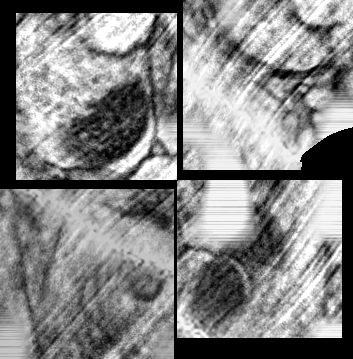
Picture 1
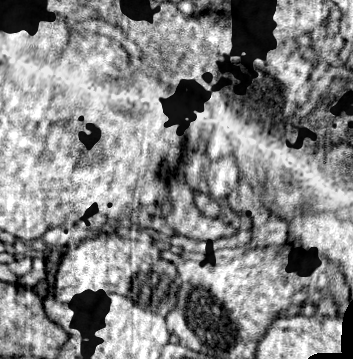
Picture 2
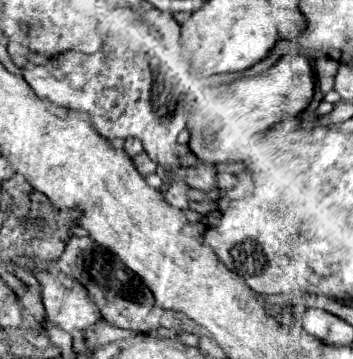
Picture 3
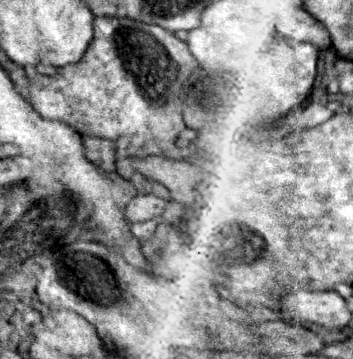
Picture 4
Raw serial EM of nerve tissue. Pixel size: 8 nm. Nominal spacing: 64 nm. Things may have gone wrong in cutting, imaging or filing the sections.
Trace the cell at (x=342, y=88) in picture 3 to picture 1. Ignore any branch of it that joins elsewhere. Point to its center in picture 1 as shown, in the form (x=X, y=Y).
(x=317, y=99)

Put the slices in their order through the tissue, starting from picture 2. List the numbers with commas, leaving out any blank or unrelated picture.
2, 4, 1, 3

